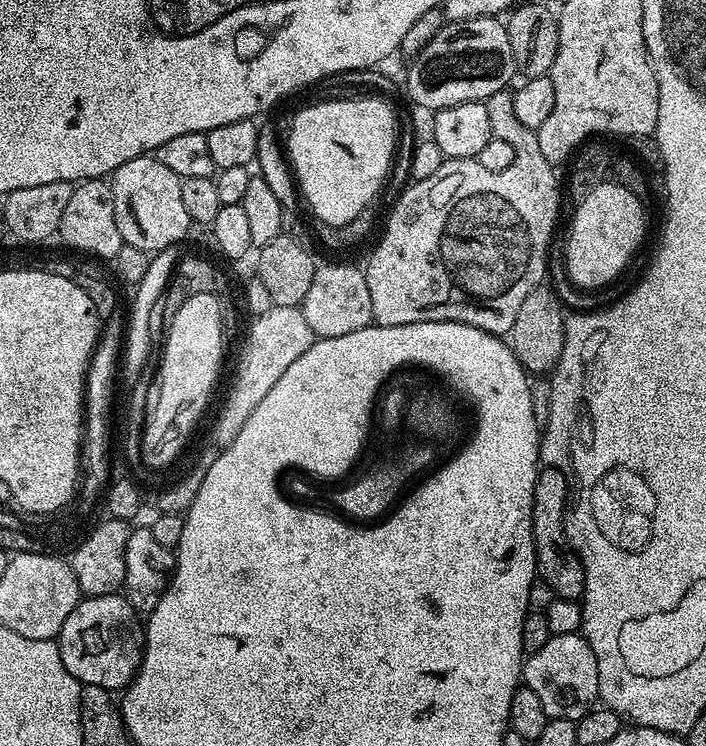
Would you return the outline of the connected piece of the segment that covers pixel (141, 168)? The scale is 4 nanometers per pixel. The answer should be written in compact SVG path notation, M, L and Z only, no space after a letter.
M149 154L139 156L112 173L110 183L114 194L114 218L118 222L118 234L122 234L124 243L130 246L138 246L138 250L155 254L171 249L172 244L176 244L190 229L190 221L186 214L186 206L182 202L181 176L174 174L174 170L169 170L162 166L162 162L156 160L155 155Z

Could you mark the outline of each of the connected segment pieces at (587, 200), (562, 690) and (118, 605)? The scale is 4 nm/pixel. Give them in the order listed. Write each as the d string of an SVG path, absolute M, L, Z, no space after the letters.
M603 184L586 194L577 204L572 216L572 229L568 232L568 276L580 288L600 288L608 284L628 263L644 240L644 203L626 186Z
M580 632L551 635L540 650L525 659L522 684L538 694L538 702L542 702L542 710L546 710L549 718L580 720L597 703L600 695L594 650L590 650Z
M123 595L89 596L81 599L70 618L66 618L58 643L62 666L66 666L81 685L123 690L136 679L140 657L144 655L142 620Z

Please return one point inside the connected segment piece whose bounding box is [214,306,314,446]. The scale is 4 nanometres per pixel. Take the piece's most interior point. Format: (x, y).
(274, 341)

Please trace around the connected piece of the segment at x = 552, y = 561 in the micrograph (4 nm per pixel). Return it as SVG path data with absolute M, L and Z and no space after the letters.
M541 467L534 482L534 506L532 507L532 533L536 539L536 571L539 579L550 586L556 598L579 601L584 595L584 567L580 557L564 537L564 512L568 508L568 480L558 469Z

